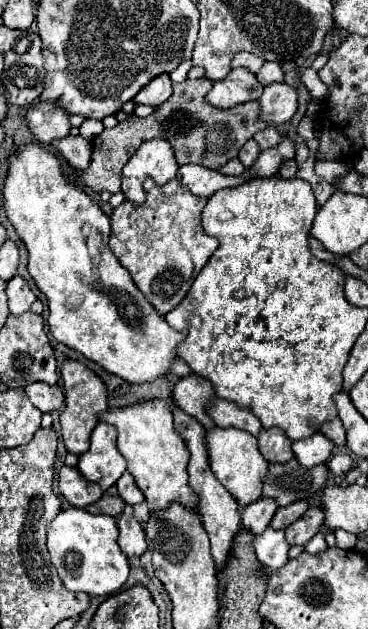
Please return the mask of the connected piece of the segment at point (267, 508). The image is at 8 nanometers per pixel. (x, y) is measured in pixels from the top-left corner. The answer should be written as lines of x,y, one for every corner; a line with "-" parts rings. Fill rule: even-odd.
256,500
248,506
244,506
242,510
242,528
248,530
250,534
258,534
258,532
264,532
264,528
270,524
272,520
272,514
276,512
276,502
274,500

